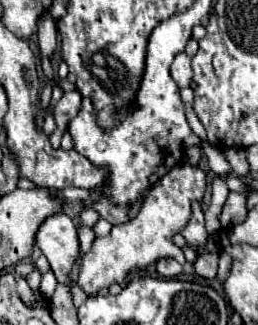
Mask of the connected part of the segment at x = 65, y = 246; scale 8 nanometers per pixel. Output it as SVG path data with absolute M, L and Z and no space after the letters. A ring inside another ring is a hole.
M53 215L43 221L43 225L37 231L37 245L43 251L43 255L51 263L51 271L55 273L57 281L61 285L71 285L71 295L73 295L73 305L79 307L85 299L87 293L81 291L79 285L71 283L71 269L75 259L79 257L79 237L77 237L77 227L73 221L65 215Z

